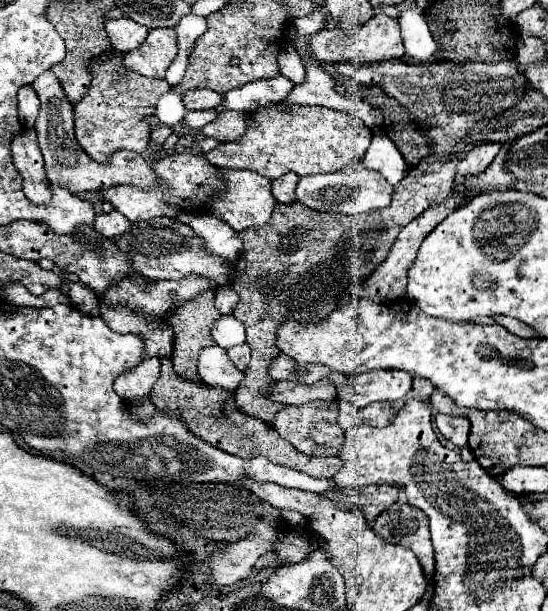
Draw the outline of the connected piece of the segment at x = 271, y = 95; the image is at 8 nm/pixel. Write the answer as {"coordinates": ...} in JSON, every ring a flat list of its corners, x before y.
{"coordinates":[[283,75,251,81,243,85,239,91,237,89,227,91,223,95,223,107,225,110,253,112,258,107,267,107,285,101,293,87,295,83]]}

